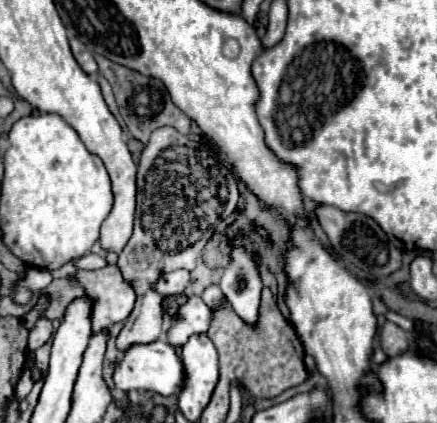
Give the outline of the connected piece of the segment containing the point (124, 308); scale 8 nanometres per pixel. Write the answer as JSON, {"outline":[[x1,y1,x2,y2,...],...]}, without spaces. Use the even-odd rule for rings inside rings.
{"outline":[[106,265,96,271,78,271,76,281,84,287,86,295,94,299,92,331,106,329,126,317,134,309,134,285,126,281,116,265]]}

